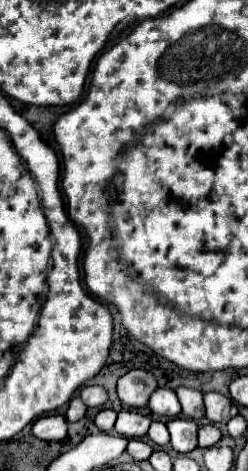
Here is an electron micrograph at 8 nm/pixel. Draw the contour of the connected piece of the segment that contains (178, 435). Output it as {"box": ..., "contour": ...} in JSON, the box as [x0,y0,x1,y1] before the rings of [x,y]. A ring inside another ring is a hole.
{"box":[167,418,197,454],"contour":[[[175,418],[167,424],[169,434],[171,434],[171,446],[179,454],[187,454],[193,448],[197,448],[197,422],[185,420],[185,418]]]}

